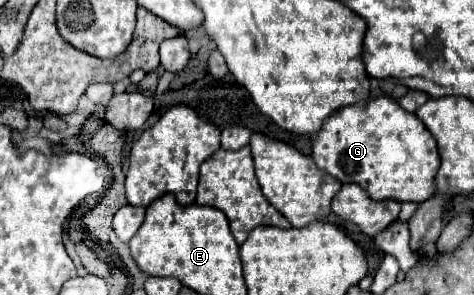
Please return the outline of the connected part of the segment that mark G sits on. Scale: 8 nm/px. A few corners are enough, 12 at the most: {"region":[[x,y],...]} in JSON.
{"region":[[393,98],[345,106],[315,164],[373,200],[435,192],[437,142]]}

